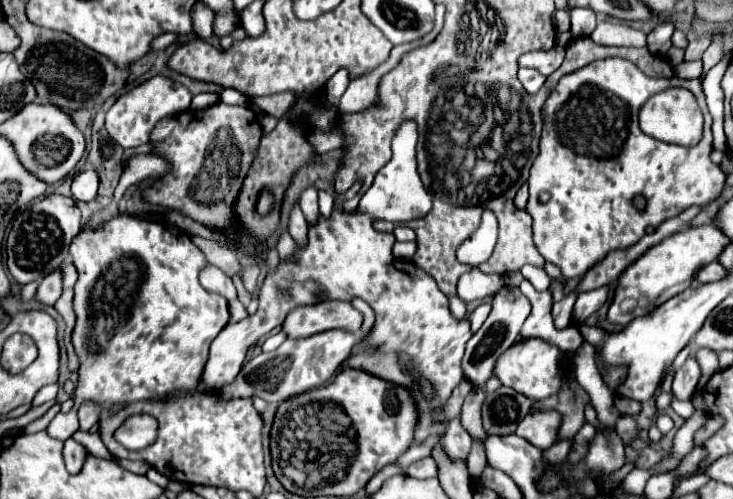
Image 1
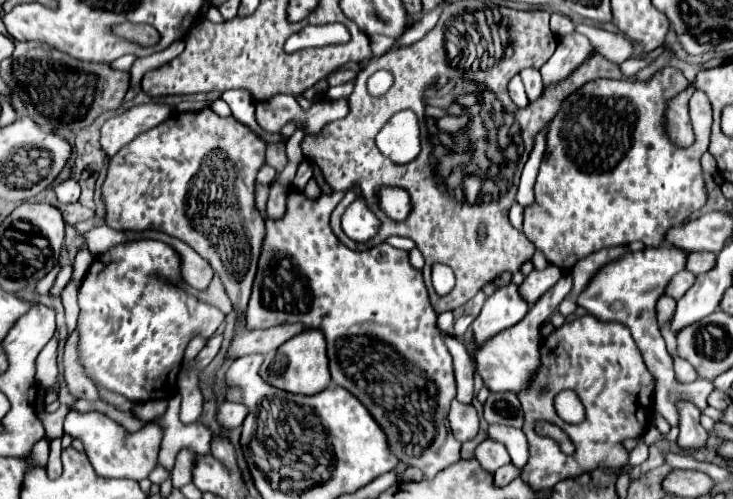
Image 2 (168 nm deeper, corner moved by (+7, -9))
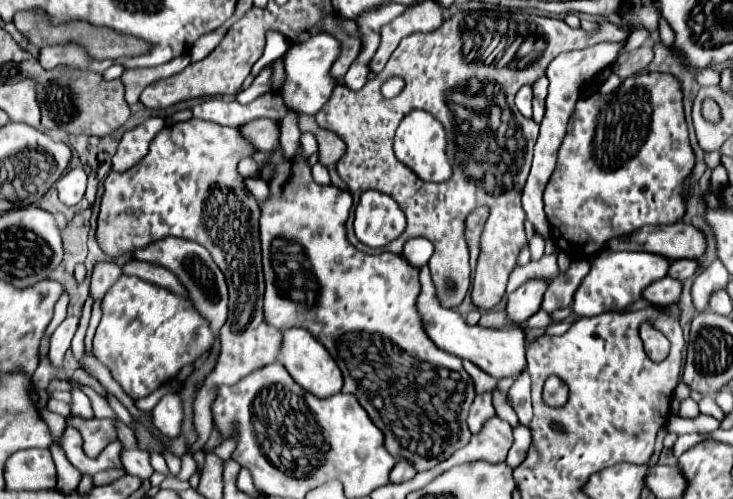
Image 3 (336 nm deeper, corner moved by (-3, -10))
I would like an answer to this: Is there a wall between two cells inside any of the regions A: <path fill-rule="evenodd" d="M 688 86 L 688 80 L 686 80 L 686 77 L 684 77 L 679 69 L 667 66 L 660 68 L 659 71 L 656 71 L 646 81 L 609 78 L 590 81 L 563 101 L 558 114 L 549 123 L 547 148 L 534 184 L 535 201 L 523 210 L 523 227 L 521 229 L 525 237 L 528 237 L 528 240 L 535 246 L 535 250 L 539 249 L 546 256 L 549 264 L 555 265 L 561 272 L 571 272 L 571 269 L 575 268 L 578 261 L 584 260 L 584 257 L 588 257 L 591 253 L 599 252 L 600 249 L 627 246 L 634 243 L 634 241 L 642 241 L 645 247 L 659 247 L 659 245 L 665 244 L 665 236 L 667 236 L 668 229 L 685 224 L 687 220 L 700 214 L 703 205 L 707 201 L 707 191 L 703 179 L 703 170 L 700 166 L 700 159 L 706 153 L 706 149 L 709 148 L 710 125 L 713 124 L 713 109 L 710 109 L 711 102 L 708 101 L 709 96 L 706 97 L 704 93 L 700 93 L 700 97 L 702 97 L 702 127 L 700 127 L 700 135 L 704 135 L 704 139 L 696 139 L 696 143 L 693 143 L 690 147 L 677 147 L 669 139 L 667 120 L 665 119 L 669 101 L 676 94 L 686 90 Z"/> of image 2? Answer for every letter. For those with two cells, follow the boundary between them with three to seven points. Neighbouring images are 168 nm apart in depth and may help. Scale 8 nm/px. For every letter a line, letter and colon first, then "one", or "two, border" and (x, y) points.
A: one

